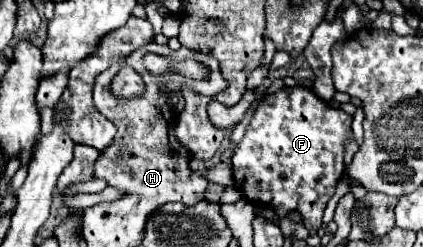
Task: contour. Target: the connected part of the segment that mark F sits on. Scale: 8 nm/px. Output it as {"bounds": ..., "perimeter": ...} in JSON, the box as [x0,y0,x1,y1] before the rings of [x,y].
{"bounds":[232,86,352,230],"perimeter":[[[304,86],[280,88],[276,94],[266,96],[252,114],[252,120],[246,128],[242,142],[238,144],[232,156],[234,170],[234,188],[252,204],[262,204],[276,212],[276,218],[270,220],[278,224],[280,218],[286,218],[290,212],[298,212],[302,224],[308,230],[318,230],[322,226],[322,212],[326,202],[332,198],[338,180],[346,172],[344,166],[344,142],[352,138],[352,116],[340,108],[332,108],[328,102],[320,100],[314,92]]]}

